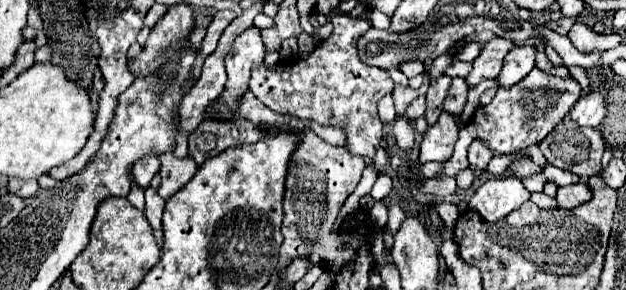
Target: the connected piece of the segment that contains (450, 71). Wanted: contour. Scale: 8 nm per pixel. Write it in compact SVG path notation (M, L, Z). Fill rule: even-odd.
M453 60L453 62L445 70L445 74L453 78L463 78L465 79L472 69L472 63L463 62L460 60Z

